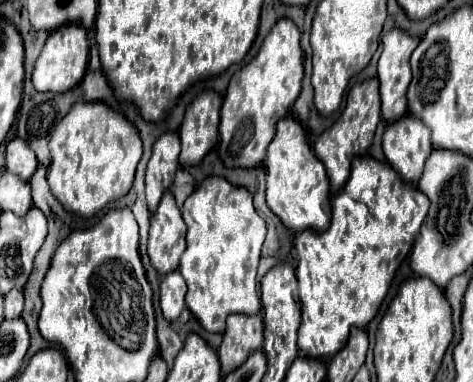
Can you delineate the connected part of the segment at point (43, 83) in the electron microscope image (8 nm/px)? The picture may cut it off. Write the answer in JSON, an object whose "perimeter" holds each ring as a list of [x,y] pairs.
{"perimeter":[[[79,24],[61,26],[59,30],[49,34],[49,38],[41,50],[41,58],[35,62],[33,86],[39,92],[67,92],[81,82],[81,78],[85,76],[85,70],[87,70],[87,62],[89,62],[87,30]]]}

